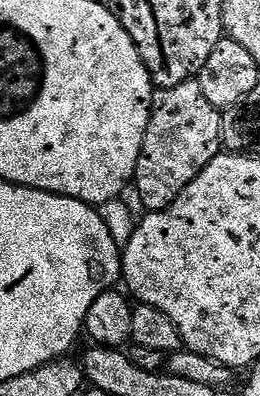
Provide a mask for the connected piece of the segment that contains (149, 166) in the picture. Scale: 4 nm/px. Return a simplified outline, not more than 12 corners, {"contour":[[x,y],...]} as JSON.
{"contour":[[198,80],[159,88],[133,179],[170,210],[222,147]]}

